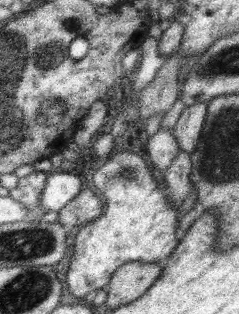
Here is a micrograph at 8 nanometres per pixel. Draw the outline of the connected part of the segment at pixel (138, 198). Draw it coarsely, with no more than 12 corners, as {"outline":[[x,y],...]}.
{"outline":[[138,153],[92,178],[104,213],[74,236],[66,286],[106,288],[127,262],[160,262],[180,215]]}

